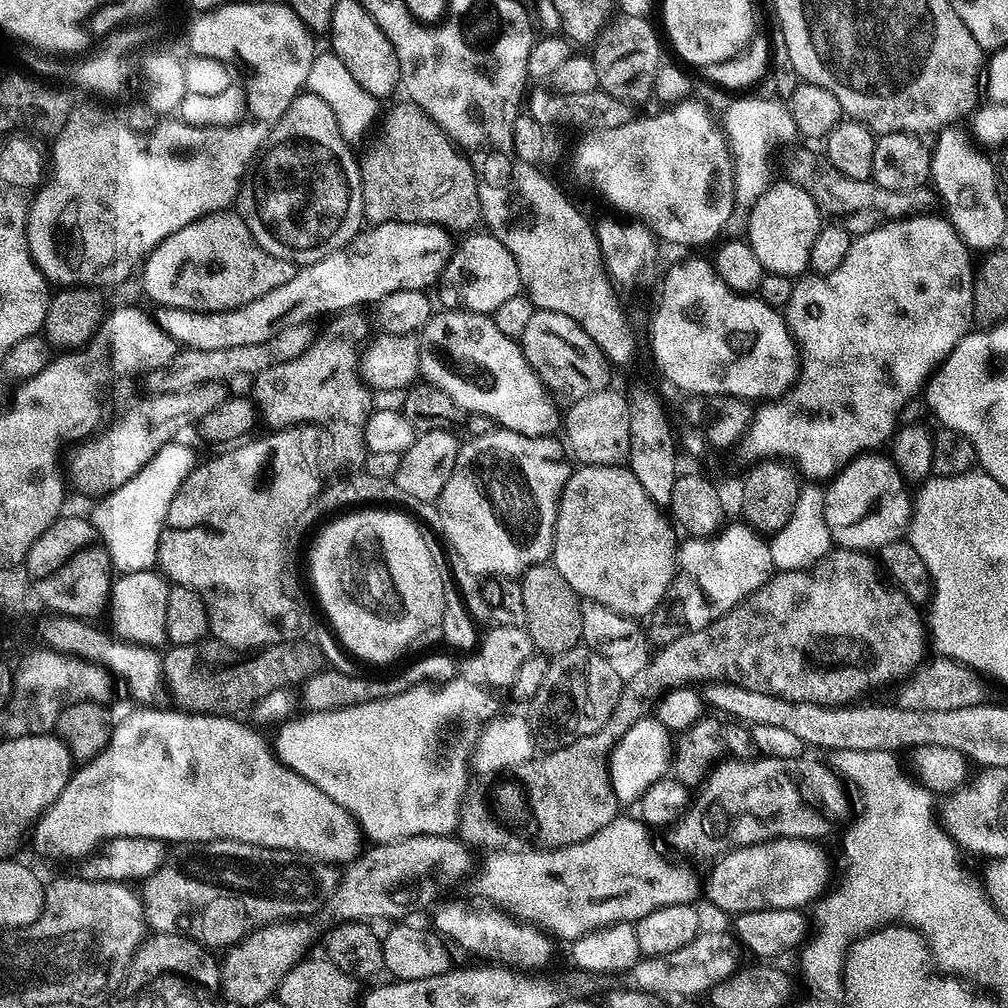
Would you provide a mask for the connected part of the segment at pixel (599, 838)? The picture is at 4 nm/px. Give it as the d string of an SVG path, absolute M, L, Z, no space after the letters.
M617 815L598 834L586 838L586 842L571 844L565 848L541 847L540 852L516 852L517 850L496 850L484 864L484 892L493 905L511 914L521 922L531 922L537 928L561 936L571 942L588 932L597 932L610 924L632 924L646 918L662 906L692 904L695 896L702 892L702 880L688 868L671 864L652 845L653 833L649 825L639 818Z

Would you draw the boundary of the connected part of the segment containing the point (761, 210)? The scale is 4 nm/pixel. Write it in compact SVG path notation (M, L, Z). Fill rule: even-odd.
M791 182L773 183L772 187L766 190L766 194L758 198L758 202L746 217L746 223L747 242L754 254L758 254L758 262L762 262L765 273L773 272L789 278L800 278L809 271L810 246L814 246L814 238L818 238L822 211L801 185Z

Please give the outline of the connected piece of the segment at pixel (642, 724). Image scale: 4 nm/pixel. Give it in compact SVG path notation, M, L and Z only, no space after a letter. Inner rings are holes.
M645 718L634 722L626 734L614 746L612 756L608 760L608 773L612 789L617 801L621 805L635 805L654 782L658 782L664 776L669 775L670 769L674 764L674 736L668 731L662 722L655 718Z

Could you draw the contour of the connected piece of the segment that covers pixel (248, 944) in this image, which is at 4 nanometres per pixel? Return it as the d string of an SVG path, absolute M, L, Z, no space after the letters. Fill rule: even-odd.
M304 918L281 920L275 924L265 924L250 935L245 936L239 944L227 949L226 958L222 960L222 991L232 1000L237 1000L240 1004L255 1006L266 997L273 995L279 989L282 978L291 968L305 959L308 947L312 944L312 928L309 921Z

